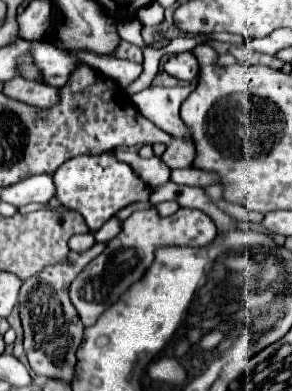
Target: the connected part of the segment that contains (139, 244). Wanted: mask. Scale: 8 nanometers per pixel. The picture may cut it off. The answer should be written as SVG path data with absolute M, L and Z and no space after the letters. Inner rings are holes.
M151 206L147 210L135 210L125 222L121 232L107 242L107 248L93 262L85 266L85 270L73 280L69 288L69 296L77 314L85 326L93 326L97 318L113 306L123 292L131 288L137 280L143 278L145 270L155 260L155 250L163 246L207 246L215 240L217 228L209 220L209 216L201 210L179 208L173 216L159 216L157 208Z

